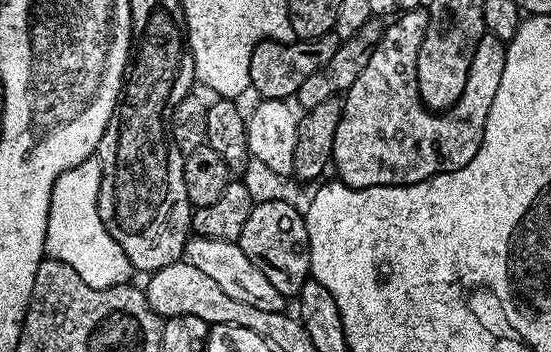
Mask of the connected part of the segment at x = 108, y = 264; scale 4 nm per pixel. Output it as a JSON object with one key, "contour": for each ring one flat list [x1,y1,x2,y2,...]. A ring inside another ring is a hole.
{"contour":[[93,155,56,180,54,191,50,195,44,244,45,254,51,260,74,267,74,271,82,275,84,282,95,289,127,285,134,276,130,259,126,259,122,247,112,238,110,231,106,231,100,218,98,195,101,179,102,163,99,156]]}

